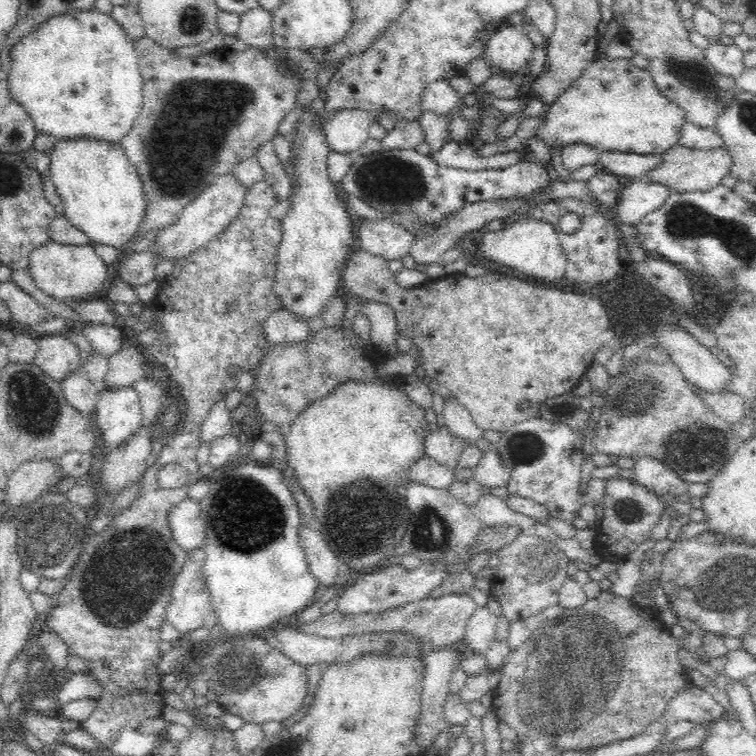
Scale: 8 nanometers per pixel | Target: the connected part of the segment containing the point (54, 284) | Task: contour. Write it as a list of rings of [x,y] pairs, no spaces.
[[[54,240],[38,247],[29,256],[28,270],[36,288],[62,304],[72,305],[73,302],[92,300],[98,292],[106,288],[106,281],[113,272],[112,267],[96,255],[93,244],[72,246],[56,243]]]

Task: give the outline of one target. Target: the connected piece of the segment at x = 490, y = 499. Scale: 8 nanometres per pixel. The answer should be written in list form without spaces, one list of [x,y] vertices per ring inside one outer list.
[[[484,494],[476,502],[474,508],[470,510],[480,520],[483,528],[501,525],[518,525],[526,533],[534,533],[533,528],[538,523],[534,518],[513,512],[506,505],[505,499],[497,498],[492,494]]]

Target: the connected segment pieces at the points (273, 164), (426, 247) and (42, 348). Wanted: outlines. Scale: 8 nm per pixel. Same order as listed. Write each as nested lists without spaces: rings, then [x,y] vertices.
[[[272,142],[260,144],[255,158],[259,166],[264,170],[265,181],[275,187],[274,199],[278,202],[288,201],[292,194],[287,185],[287,174],[282,170],[281,161],[277,158]]]
[[[499,199],[498,201],[482,201],[474,204],[466,204],[466,206],[457,210],[454,214],[443,218],[437,225],[438,229],[432,235],[416,238],[412,245],[410,255],[414,259],[416,266],[434,266],[434,264],[441,262],[442,256],[446,254],[450,247],[454,247],[455,243],[459,241],[464,234],[484,228],[490,220],[500,220],[500,218],[512,214],[512,212],[528,210],[528,208],[533,205],[533,203],[520,201],[520,199],[514,202]]]
[[[46,335],[37,341],[37,355],[33,360],[48,376],[61,383],[69,374],[83,366],[82,354],[71,338]]]

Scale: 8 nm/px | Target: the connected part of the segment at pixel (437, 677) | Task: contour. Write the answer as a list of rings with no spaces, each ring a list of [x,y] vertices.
[[[455,646],[443,647],[442,649],[434,650],[425,659],[425,670],[423,678],[423,688],[421,694],[421,713],[417,724],[417,741],[419,746],[423,748],[430,747],[434,742],[440,730],[448,729],[450,725],[445,720],[444,700],[448,696],[449,682],[454,671],[461,668],[462,653]]]

